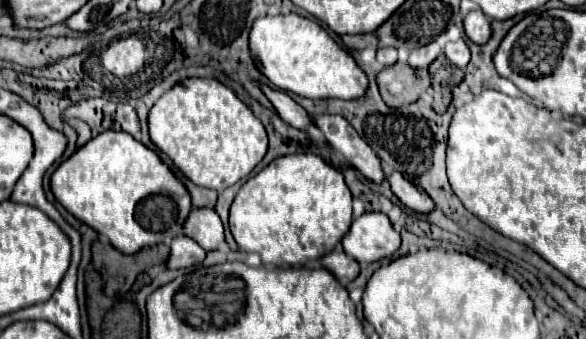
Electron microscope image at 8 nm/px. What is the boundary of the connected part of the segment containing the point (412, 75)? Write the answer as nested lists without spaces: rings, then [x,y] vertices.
[[[397,62],[395,66],[385,68],[379,76],[379,90],[383,100],[391,108],[400,108],[411,104],[426,94],[433,102],[431,78],[427,68],[411,68],[409,64]]]

